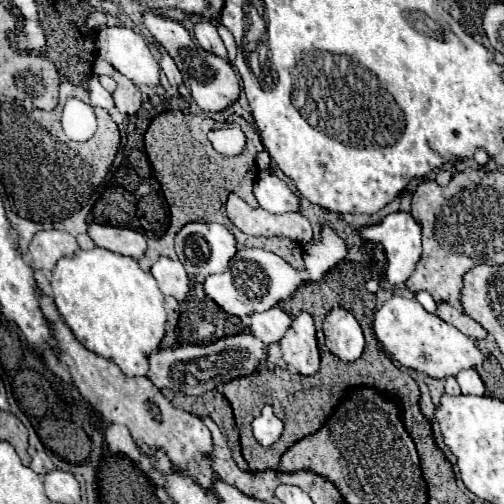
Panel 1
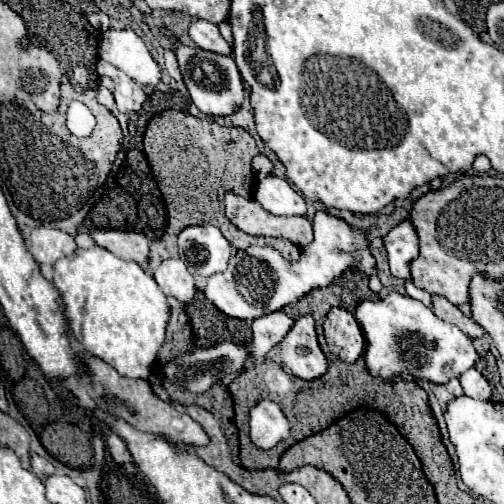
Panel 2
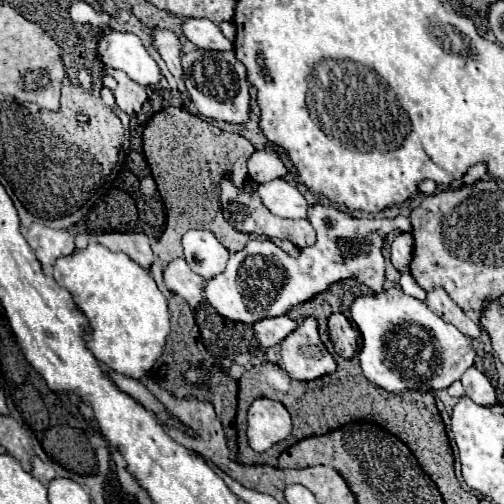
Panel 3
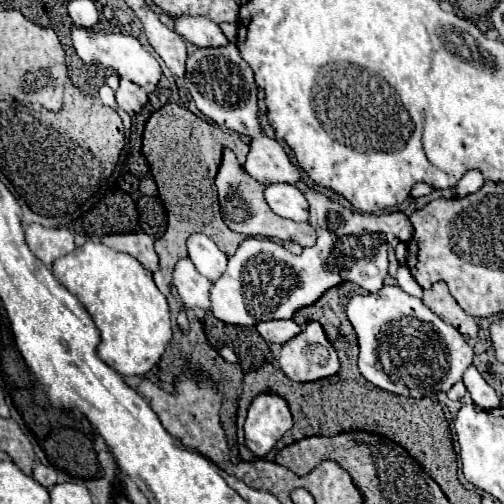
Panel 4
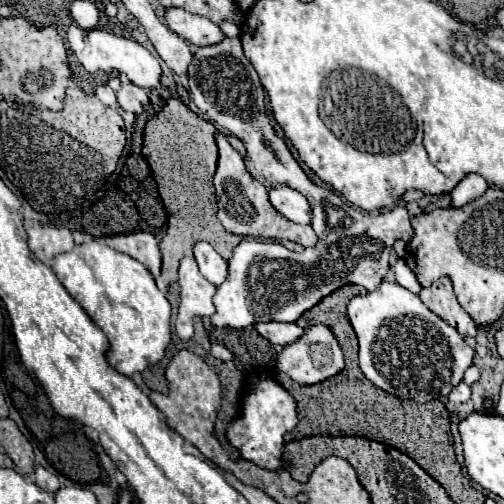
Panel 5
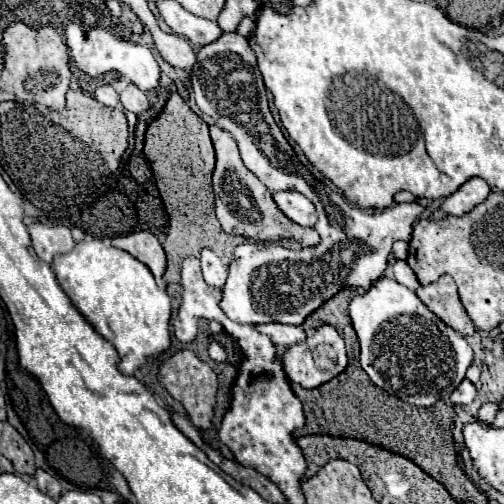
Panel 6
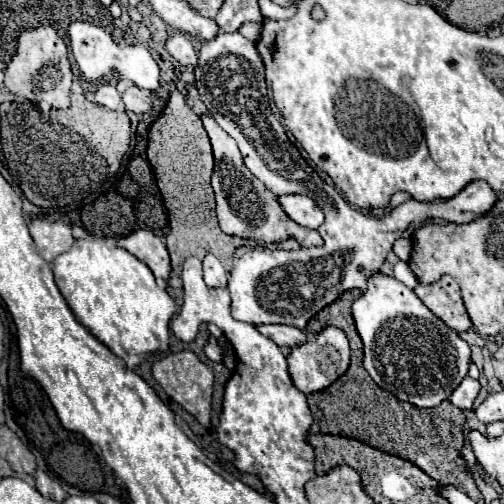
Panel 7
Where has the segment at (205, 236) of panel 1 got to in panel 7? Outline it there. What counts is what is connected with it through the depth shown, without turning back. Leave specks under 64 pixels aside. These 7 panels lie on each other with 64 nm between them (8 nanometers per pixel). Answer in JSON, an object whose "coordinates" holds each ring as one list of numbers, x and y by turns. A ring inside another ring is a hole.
{"coordinates":[[206,254,204,258,204,280,210,288,226,288,228,282,228,272,224,270,222,262,212,254]]}

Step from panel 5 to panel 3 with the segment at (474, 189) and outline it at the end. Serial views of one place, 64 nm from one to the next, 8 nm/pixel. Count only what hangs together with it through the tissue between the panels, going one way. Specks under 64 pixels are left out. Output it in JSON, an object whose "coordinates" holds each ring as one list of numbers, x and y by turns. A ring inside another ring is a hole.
{"coordinates":[[476,164,476,166,472,166,472,168,464,174,462,182,464,182,464,184,476,184,478,180,484,178,484,174,486,174,486,166,484,166,484,164]]}

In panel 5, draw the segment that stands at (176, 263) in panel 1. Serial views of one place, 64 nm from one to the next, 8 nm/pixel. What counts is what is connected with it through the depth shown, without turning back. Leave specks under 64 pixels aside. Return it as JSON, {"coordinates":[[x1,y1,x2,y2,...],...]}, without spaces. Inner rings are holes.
{"coordinates":[[182,258,180,262,180,278,178,284,182,288,178,315,176,316,176,334,182,340,188,340,194,336,192,318,196,316,212,316,216,312,212,304,212,296,216,292,216,286,212,286,198,270,198,264,194,258]]}

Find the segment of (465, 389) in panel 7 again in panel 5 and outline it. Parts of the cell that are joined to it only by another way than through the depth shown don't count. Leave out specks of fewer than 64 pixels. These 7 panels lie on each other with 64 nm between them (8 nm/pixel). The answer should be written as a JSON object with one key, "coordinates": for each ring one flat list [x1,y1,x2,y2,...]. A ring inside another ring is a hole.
{"coordinates":[[460,382,452,392,450,392,450,396,448,396,448,400,450,402,454,402,454,404,458,404,458,402,468,402,470,400,470,386,466,384,466,382]]}

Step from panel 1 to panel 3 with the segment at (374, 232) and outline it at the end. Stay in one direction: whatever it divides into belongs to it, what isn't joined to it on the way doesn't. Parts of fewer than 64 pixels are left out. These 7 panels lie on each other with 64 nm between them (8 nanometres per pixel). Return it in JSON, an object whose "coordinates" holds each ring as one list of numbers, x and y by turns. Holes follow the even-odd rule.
{"coordinates":[[398,234,396,240,392,242,390,250,392,250,394,268,398,272,406,272,410,260,412,260,412,252,414,252,414,238,412,238,412,234]]}

